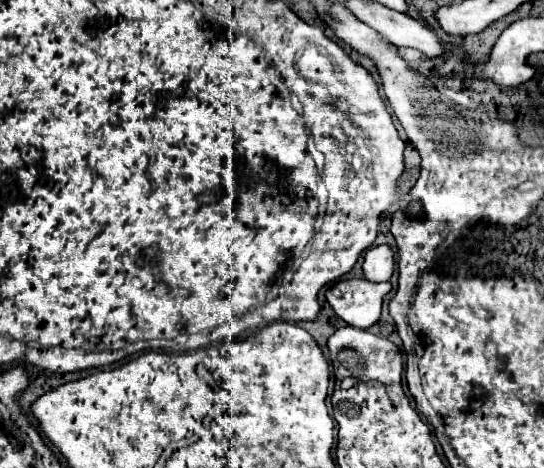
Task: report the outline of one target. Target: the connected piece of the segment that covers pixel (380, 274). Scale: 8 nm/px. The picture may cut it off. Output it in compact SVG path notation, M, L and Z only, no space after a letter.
M379 245L379 247L371 247L365 253L365 261L363 261L363 273L367 281L389 281L393 275L393 251L389 249L389 245Z

